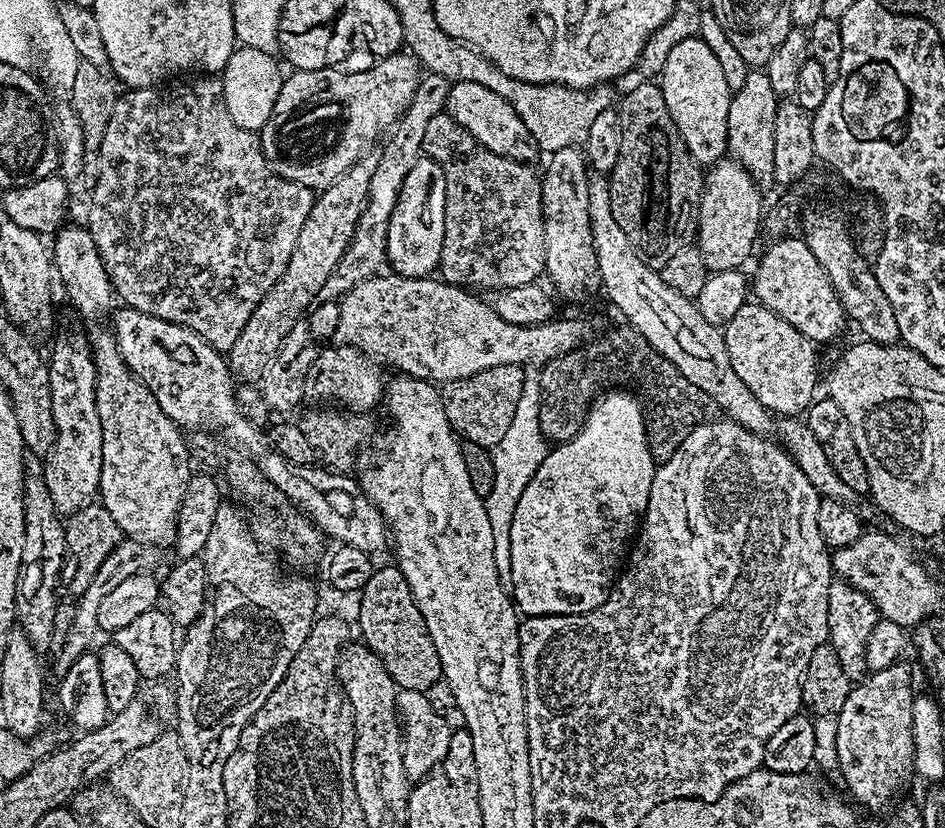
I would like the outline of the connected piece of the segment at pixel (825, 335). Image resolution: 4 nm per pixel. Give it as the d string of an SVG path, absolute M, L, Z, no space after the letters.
M803 238L794 239L773 240L767 245L769 248L761 254L760 261L758 261L759 256L755 261L755 264L757 263L756 273L751 273L750 288L755 299L764 307L769 308L774 314L786 318L786 322L790 322L790 326L794 326L794 330L798 330L807 340L823 346L827 340L834 339L843 330L844 324L846 325L844 307L826 270L822 270L822 262L818 262L818 258L814 258L814 250L810 250L810 246Z

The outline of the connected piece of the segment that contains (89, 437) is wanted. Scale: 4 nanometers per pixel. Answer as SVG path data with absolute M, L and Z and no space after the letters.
M68 332L52 348L52 356L48 361L48 385L50 386L50 402L54 410L54 430L56 437L46 453L48 461L44 464L42 475L46 482L46 490L54 502L54 510L61 517L73 516L80 508L87 508L93 503L100 490L102 474L102 422L98 418L96 405L96 364L92 360L91 341L83 340L76 332Z

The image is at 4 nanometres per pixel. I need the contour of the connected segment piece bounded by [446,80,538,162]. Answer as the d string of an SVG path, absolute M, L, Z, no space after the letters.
M455 81L449 90L446 111L454 118L454 122L458 122L458 126L465 128L479 144L486 146L486 150L502 158L532 162L538 156L536 142L514 106L502 98L501 94L496 94L481 83Z

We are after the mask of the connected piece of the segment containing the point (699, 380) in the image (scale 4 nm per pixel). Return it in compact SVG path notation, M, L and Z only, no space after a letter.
M593 175L588 181L588 193L590 194L590 234L594 238L594 254L598 258L603 295L608 295L609 302L625 316L623 319L632 326L633 330L637 331L658 354L672 362L682 374L686 374L686 378L690 378L690 382L694 382L698 390L706 390L706 394L710 394L710 398L714 398L716 404L724 404L733 416L739 417L746 424L751 424L752 428L756 428L761 434L771 433L771 428L772 431L774 428L773 417L768 409L762 406L762 402L758 402L758 398L754 398L754 394L746 390L746 382L742 382L742 378L734 374L734 366L730 366L730 354L726 354L723 331L706 322L706 318L702 318L695 300L682 298L678 290L670 290L670 286L662 282L659 271L651 268L638 254L638 250L630 246L630 238L626 238L622 226L618 226L618 218L614 218L614 210L610 210L608 176Z

